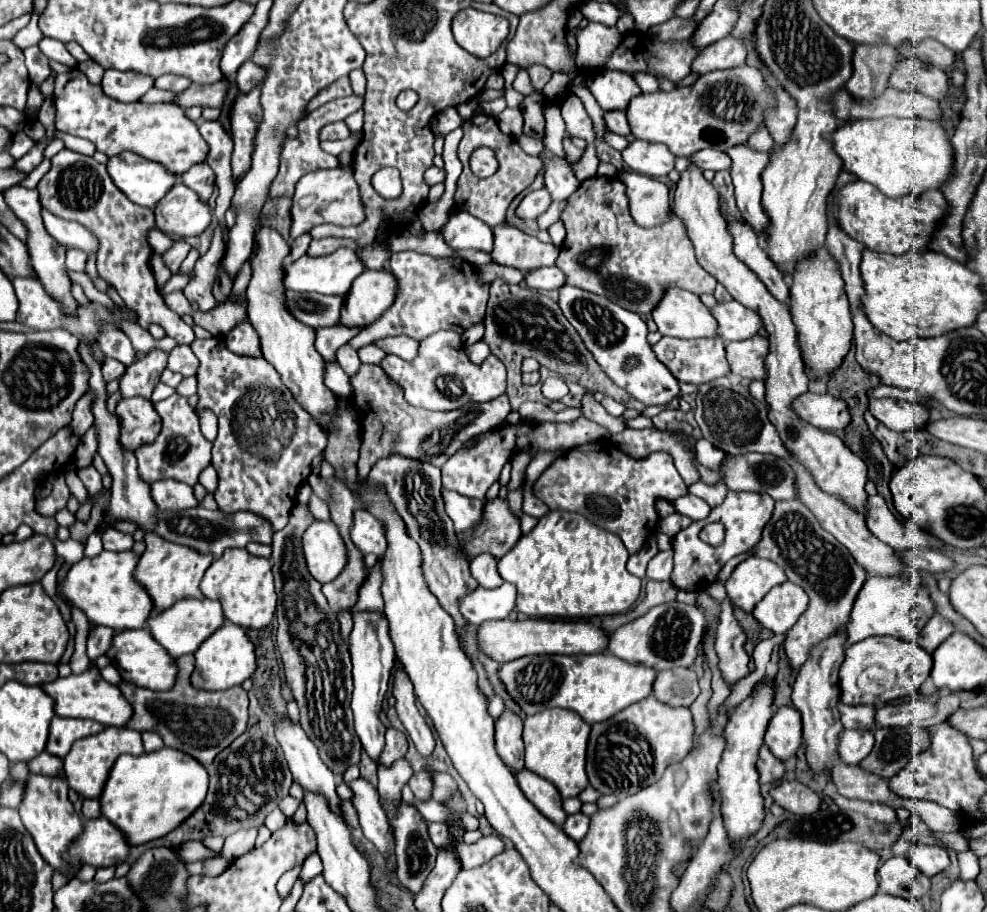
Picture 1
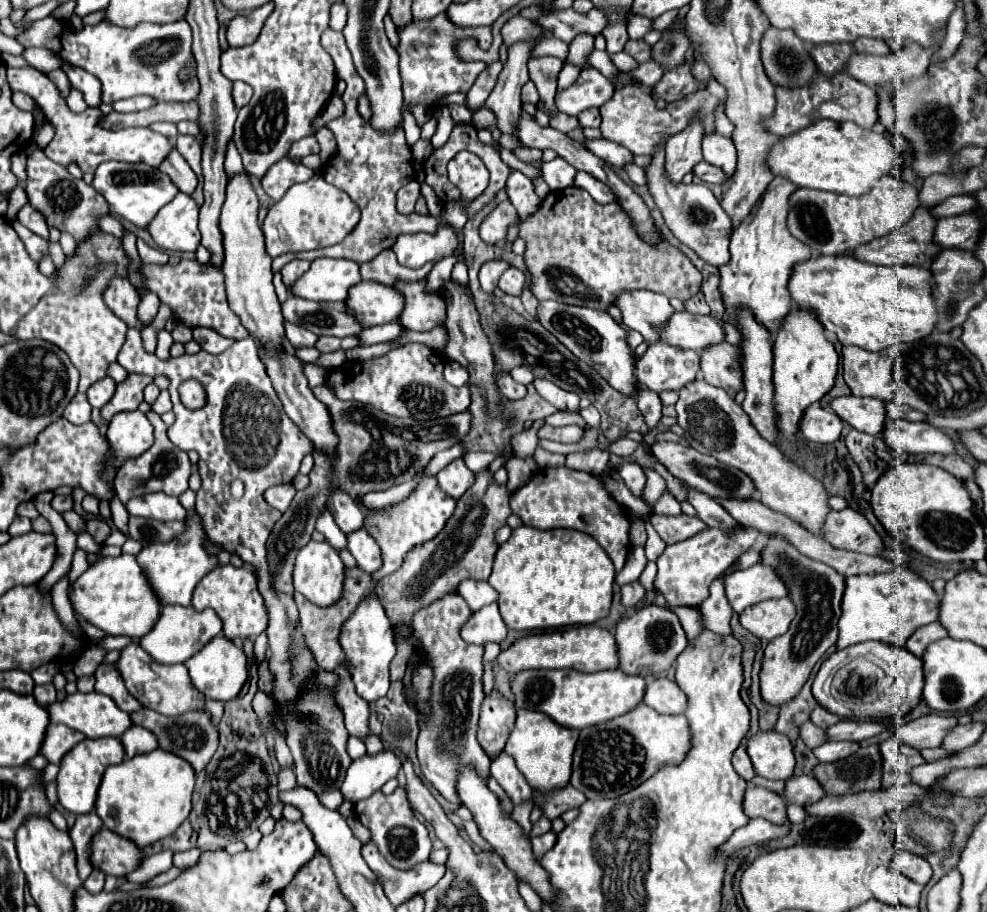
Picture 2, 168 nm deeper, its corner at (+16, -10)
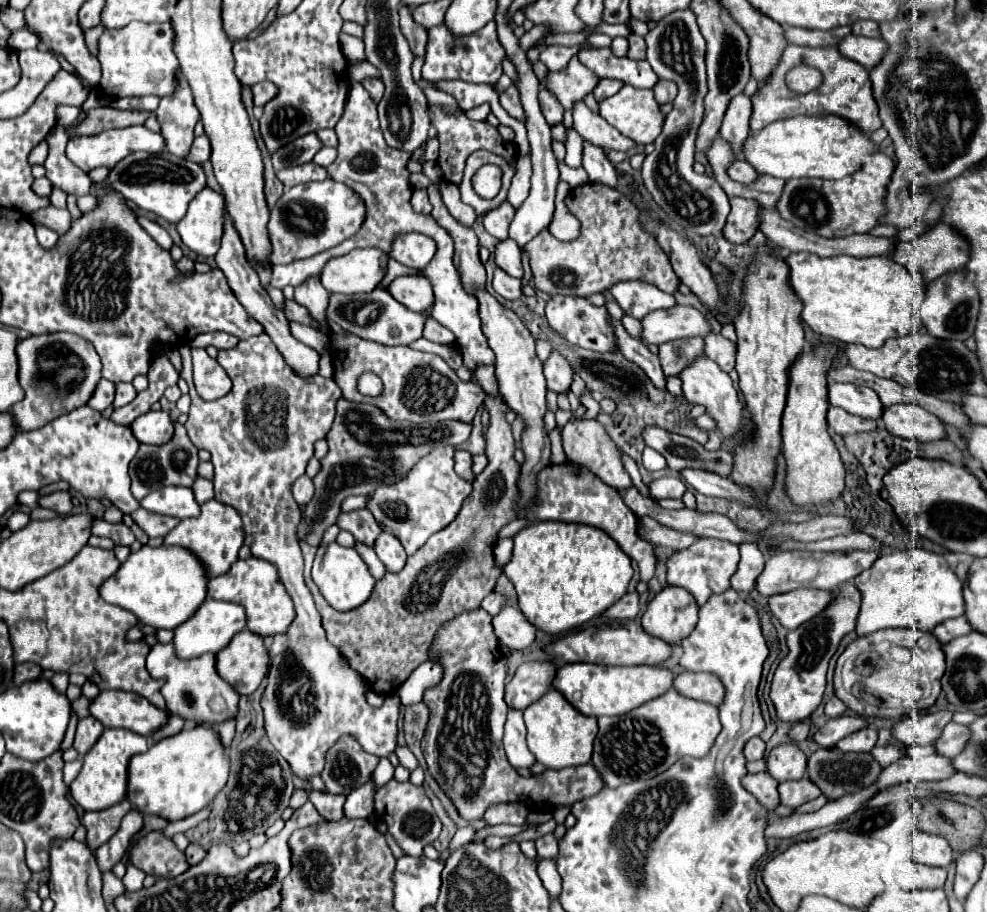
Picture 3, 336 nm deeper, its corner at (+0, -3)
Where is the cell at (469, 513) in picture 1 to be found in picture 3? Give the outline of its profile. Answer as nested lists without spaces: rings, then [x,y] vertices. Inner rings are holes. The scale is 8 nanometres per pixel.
[[[448,445],[434,449],[426,457],[422,457],[406,473],[406,477],[392,485],[380,485],[366,501],[366,507],[376,517],[376,523],[380,523],[382,531],[388,531],[398,537],[408,555],[416,553],[430,535],[450,525],[458,515],[462,501],[472,491],[472,483],[456,475],[452,453],[454,447]]]

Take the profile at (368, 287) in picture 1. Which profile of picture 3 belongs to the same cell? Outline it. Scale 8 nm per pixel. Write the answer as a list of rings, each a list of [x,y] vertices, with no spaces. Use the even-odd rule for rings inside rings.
[[[410,275],[410,277],[398,277],[388,291],[396,301],[400,301],[404,307],[412,311],[426,311],[434,305],[434,291],[430,281],[424,275]]]

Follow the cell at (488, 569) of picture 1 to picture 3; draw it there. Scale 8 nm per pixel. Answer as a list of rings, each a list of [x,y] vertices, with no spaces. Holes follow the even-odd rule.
[[[494,591],[494,593],[490,593],[490,595],[482,601],[480,607],[484,607],[484,611],[488,611],[490,615],[496,615],[496,613],[500,613],[500,605],[502,605],[502,595]]]

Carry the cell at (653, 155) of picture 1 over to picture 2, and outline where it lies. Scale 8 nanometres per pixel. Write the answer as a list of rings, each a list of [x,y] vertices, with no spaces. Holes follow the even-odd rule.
[[[586,140],[586,148],[596,154],[598,158],[602,158],[606,164],[610,164],[612,168],[624,170],[626,164],[634,162],[634,154],[628,152],[628,148],[622,148],[620,144],[614,144],[610,140]]]

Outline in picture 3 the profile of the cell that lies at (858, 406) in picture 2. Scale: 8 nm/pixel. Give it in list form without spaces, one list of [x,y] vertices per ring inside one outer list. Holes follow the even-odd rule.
[[[836,381],[828,383],[828,403],[832,407],[840,407],[852,415],[868,419],[880,419],[880,413],[884,409],[872,389]]]

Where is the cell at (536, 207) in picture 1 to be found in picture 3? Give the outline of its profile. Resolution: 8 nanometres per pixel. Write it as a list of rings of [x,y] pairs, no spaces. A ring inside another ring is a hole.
[[[504,201],[500,207],[488,211],[488,213],[482,217],[484,229],[486,229],[492,237],[496,237],[496,239],[500,239],[500,241],[506,239],[506,237],[508,237],[508,227],[510,227],[510,223],[512,223],[514,213],[516,213],[514,207],[512,207],[508,201]]]

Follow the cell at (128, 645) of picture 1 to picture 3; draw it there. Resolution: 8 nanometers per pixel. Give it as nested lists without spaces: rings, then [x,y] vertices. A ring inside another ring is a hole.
[[[158,643],[152,647],[146,659],[146,667],[154,679],[166,679],[162,695],[166,699],[166,709],[172,715],[184,721],[204,723],[204,725],[218,725],[222,721],[236,717],[240,695],[232,689],[232,685],[228,685],[222,677],[218,677],[214,657],[216,657],[214,653],[206,653],[196,659],[180,659],[176,657],[172,643],[168,645]]]

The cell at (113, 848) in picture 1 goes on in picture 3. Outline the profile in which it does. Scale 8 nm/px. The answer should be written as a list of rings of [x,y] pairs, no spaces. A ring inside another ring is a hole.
[[[152,831],[142,837],[130,851],[130,863],[158,879],[176,877],[190,867],[186,855],[178,851],[172,839],[164,837],[162,831]]]

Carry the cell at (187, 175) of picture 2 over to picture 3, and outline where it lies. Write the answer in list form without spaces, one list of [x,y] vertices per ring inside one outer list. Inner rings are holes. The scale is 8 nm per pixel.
[[[176,77],[176,93],[172,93],[172,97],[160,99],[156,119],[160,123],[166,149],[178,157],[186,157],[194,141],[194,125],[200,119],[186,79]]]

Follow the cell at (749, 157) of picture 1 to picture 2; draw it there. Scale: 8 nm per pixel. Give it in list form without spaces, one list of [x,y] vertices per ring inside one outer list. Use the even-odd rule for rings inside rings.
[[[714,132],[702,140],[702,152],[708,164],[724,170],[726,174],[724,184],[726,184],[732,178],[732,172],[736,172],[736,148],[732,140]]]

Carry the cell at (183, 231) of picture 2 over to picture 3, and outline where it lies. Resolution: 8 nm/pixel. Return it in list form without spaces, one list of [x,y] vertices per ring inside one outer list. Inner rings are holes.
[[[210,187],[200,191],[192,199],[184,219],[176,225],[184,245],[202,257],[214,257],[224,233],[224,209],[222,193]]]

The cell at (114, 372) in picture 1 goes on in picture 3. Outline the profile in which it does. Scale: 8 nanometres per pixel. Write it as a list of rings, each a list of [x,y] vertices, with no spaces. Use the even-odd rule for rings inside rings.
[[[118,383],[118,385],[116,385],[114,407],[124,407],[124,405],[128,405],[134,397],[136,397],[136,389],[134,389],[132,383]]]

